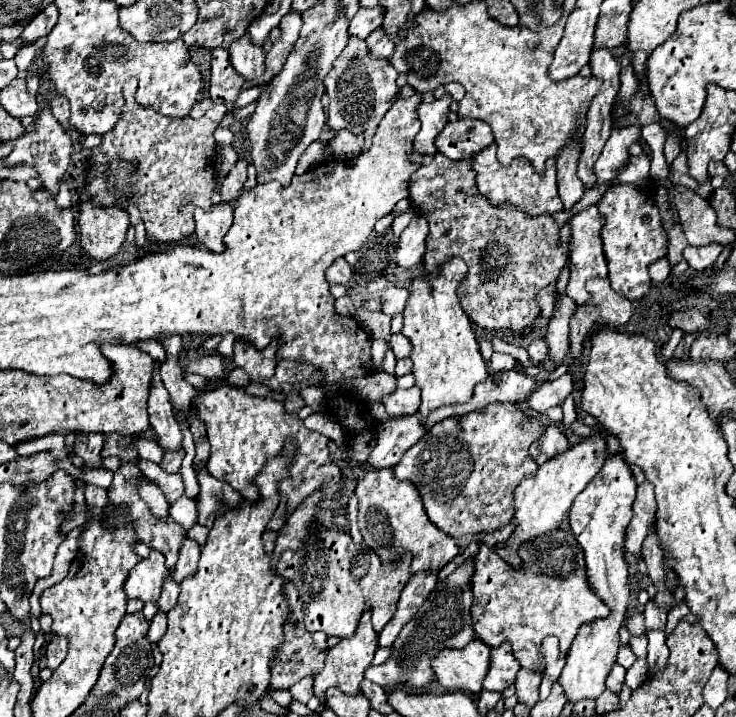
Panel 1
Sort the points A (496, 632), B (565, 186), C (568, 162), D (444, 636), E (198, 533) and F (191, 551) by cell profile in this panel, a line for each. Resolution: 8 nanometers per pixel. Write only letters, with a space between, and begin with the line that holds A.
A
B C
D
E
F

